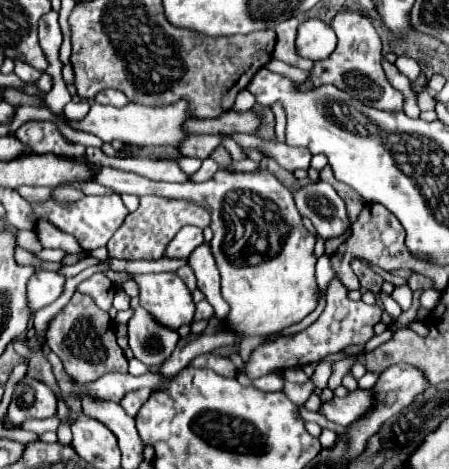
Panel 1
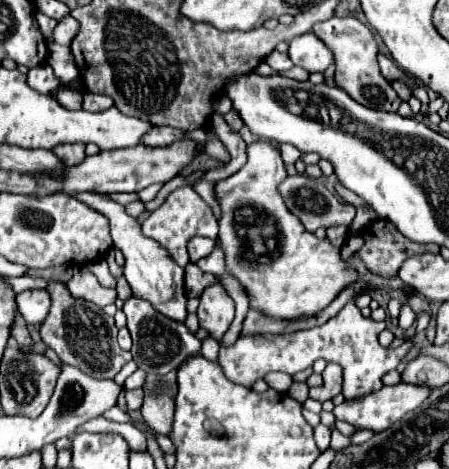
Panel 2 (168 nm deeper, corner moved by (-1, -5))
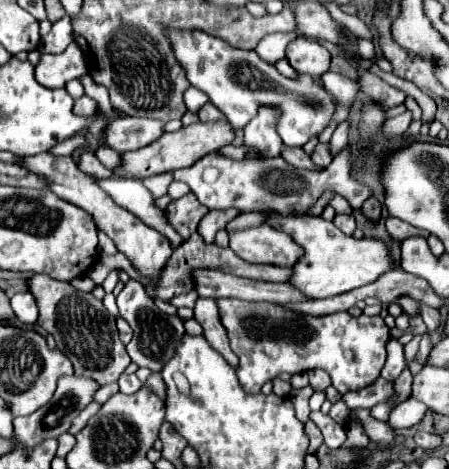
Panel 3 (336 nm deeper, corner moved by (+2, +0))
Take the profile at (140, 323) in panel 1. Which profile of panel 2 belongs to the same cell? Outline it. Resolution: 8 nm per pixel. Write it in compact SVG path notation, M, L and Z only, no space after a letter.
M132 295L128 301L124 301L122 309L128 317L128 329L134 341L132 357L142 371L154 373L154 375L166 375L168 371L178 369L188 355L194 355L200 351L202 343L196 337L196 333L192 333L184 323L176 323L174 319L160 315L148 301Z

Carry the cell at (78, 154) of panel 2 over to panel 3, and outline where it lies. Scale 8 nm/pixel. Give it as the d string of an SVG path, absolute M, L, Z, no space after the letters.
M83 152L83 154L79 156L79 160L77 160L77 166L79 166L85 174L89 174L89 176L95 176L95 178L111 178L111 170L105 168L105 166L97 160L95 154Z

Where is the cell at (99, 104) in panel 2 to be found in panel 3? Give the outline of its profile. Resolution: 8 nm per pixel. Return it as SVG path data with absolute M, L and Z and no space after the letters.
M83 96L83 98L75 100L73 112L75 112L75 114L85 114L85 116L95 114L95 112L97 112L97 102L95 102L93 98L89 98L89 96Z

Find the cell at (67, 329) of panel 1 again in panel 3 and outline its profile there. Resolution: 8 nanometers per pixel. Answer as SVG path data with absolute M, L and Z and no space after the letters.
M35 274L29 280L29 290L39 306L37 324L55 338L57 348L73 362L75 374L93 378L101 386L117 382L123 370L131 364L131 358L119 340L115 318L107 314L103 302L93 294L73 290L69 282L49 278L47 274Z

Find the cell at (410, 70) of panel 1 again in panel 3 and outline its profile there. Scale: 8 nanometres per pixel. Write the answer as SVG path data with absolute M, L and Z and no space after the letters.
M407 110L407 112L403 112L403 114L395 116L395 118L391 118L391 120L385 124L385 134L387 134L389 138L401 136L401 134L409 128L409 124L411 124L411 110Z

